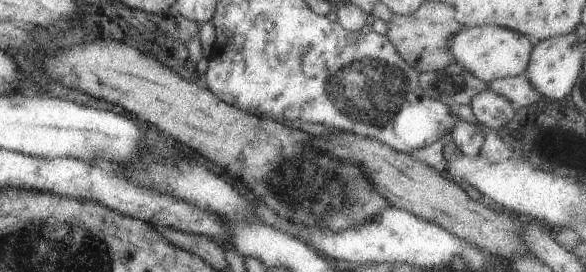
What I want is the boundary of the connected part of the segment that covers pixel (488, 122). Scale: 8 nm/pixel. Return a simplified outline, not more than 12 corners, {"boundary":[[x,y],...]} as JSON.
{"boundary":[[487,88],[470,107],[492,131],[503,127],[516,106]]}

